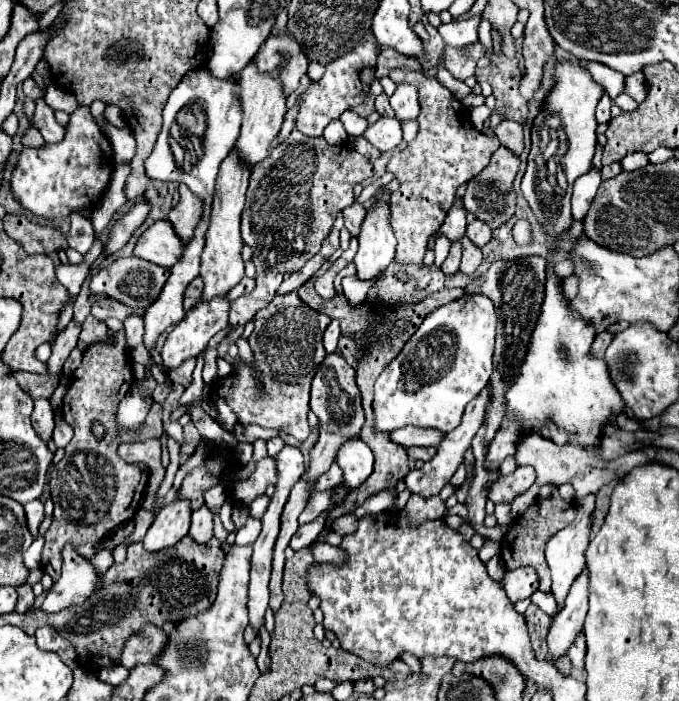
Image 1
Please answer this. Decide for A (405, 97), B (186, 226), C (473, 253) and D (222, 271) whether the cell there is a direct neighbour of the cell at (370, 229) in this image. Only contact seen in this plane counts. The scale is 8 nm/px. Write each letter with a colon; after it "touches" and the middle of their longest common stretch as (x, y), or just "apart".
A: apart
B: apart
C: apart
D: apart

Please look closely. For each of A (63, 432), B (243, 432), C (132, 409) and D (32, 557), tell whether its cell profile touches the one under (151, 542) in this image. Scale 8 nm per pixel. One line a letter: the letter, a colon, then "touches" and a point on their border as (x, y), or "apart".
A: apart
B: apart
C: apart
D: apart

